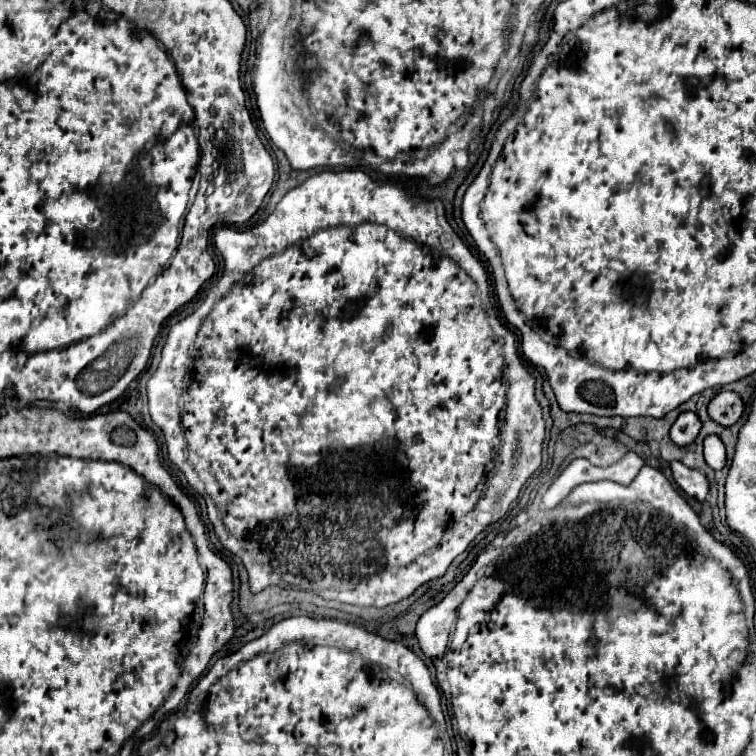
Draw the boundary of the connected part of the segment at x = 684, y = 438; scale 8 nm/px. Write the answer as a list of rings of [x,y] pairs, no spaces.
[[[682,412],[670,430],[670,438],[678,446],[688,446],[700,432],[700,418],[694,412]]]

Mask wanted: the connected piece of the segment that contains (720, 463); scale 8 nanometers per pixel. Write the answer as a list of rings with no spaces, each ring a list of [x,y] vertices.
[[[716,434],[706,436],[706,440],[704,440],[704,458],[706,458],[706,464],[710,468],[714,468],[714,470],[724,468],[726,448],[724,448],[724,442],[720,440],[720,436],[716,436]]]

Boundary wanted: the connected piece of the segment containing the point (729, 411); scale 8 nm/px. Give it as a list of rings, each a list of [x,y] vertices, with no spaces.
[[[720,392],[708,404],[710,418],[722,426],[736,424],[740,420],[742,412],[744,412],[744,404],[736,392]]]

